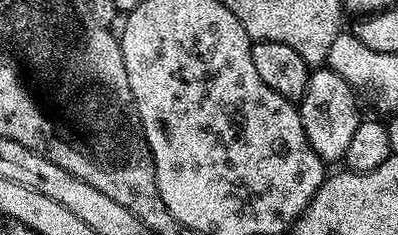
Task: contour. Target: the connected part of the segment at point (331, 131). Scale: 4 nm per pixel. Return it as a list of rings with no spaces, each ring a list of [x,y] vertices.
[[[328,66],[318,67],[310,71],[307,90],[299,101],[299,111],[303,122],[303,134],[307,134],[307,142],[319,158],[326,162],[344,161],[347,145],[350,144],[363,112],[357,109],[358,93],[339,74],[335,74]]]

